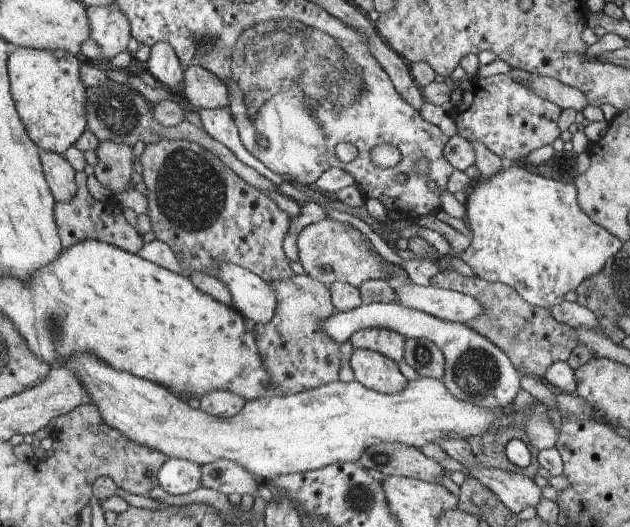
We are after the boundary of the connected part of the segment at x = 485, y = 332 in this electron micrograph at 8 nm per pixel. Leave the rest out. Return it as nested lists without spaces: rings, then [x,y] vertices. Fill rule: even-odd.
[[[453,268],[439,271],[429,283],[435,287],[466,293],[482,305],[483,313],[466,324],[501,348],[521,376],[544,378],[551,364],[567,361],[577,346],[577,336],[571,326],[558,322],[548,309],[528,304],[511,286],[491,283],[474,274],[463,275]]]

